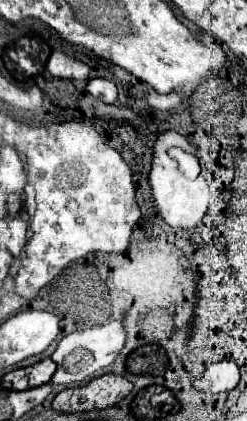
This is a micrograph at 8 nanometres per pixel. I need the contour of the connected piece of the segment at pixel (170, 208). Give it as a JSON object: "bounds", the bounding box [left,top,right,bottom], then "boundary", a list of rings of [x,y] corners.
{"bounds":[149,131,211,229],"boundary":[[[165,131],[157,137],[155,147],[153,147],[153,169],[149,173],[149,183],[151,183],[151,191],[153,191],[153,199],[157,201],[159,213],[163,215],[163,219],[171,225],[171,227],[181,227],[181,229],[191,229],[195,225],[199,225],[207,213],[207,207],[211,203],[211,189],[209,183],[203,177],[197,179],[187,179],[181,171],[177,161],[167,153],[169,147],[183,147],[193,151],[193,145],[187,141],[187,137],[179,135],[177,131]]]}

